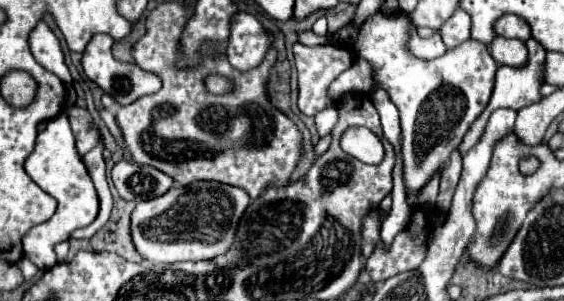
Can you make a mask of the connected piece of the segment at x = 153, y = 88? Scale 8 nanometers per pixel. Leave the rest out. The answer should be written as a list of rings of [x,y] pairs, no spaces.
[[[96,35],[92,37],[92,41],[88,43],[86,51],[84,51],[84,57],[82,57],[82,65],[84,65],[84,73],[88,75],[88,79],[104,91],[108,93],[114,101],[118,101],[120,105],[128,105],[128,103],[134,103],[136,99],[144,97],[144,95],[150,95],[150,93],[156,93],[162,85],[160,85],[160,77],[150,73],[150,71],[142,71],[136,63],[122,63],[118,59],[112,57],[111,47],[113,45],[113,39],[110,37],[104,37],[104,35]]]

